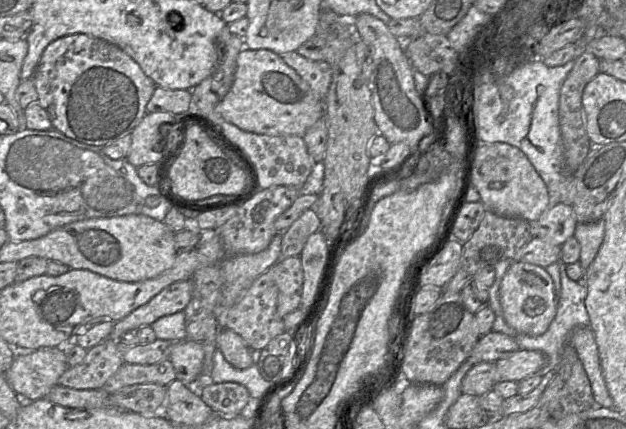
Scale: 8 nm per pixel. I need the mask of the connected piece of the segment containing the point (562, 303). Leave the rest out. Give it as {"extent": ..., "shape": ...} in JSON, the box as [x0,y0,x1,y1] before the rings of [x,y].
{"extent":[487,260,589,372],"shape":[[[501,260],[494,265],[496,276],[494,283],[488,289],[489,298],[487,301],[487,304],[495,313],[495,321],[493,323],[492,331],[513,337],[522,350],[535,350],[542,352],[545,356],[545,365],[540,372],[548,372],[551,369],[556,368],[559,364],[565,346],[570,343],[572,330],[577,326],[589,326],[589,316],[585,307],[587,289],[583,281],[572,281],[567,277],[565,269],[559,269],[561,292],[557,301],[556,315],[548,329],[543,334],[537,336],[518,333],[506,323],[503,317],[499,293],[502,278],[512,262],[513,260]]]}

